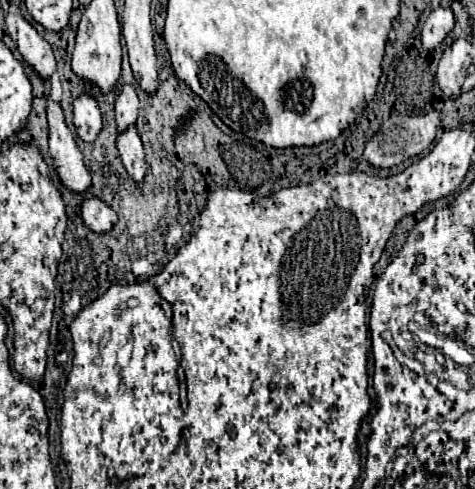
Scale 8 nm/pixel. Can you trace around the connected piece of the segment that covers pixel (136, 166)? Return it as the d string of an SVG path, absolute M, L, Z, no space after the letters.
M128 127L126 131L118 133L116 149L120 153L120 159L122 159L128 175L136 183L142 183L144 175L146 175L146 161L144 161L144 147L142 147L136 127Z

